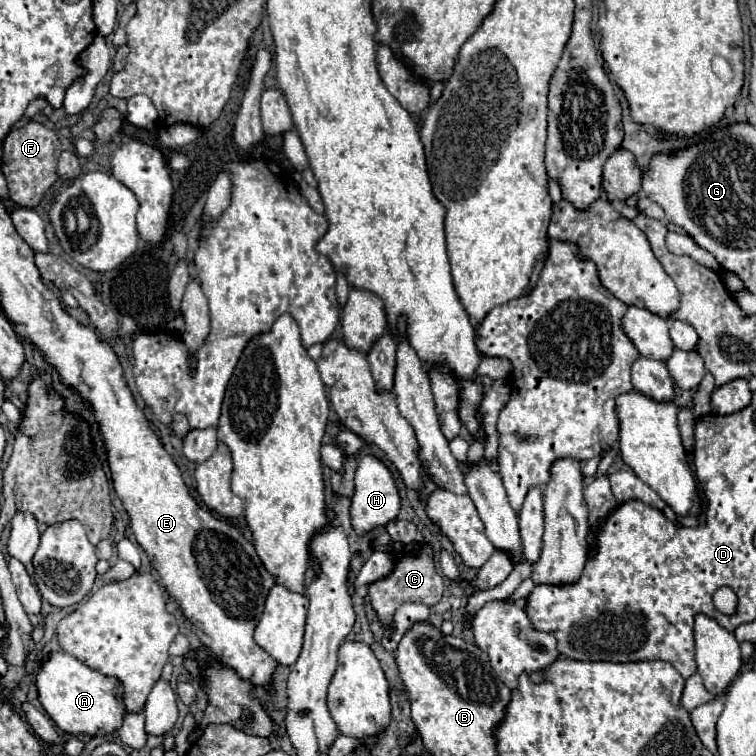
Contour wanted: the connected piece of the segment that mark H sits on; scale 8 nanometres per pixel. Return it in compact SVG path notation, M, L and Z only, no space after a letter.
M365 455L355 471L355 493L351 497L351 525L355 533L365 535L375 527L385 527L389 521L397 517L397 513L399 513L399 495L389 469L373 455Z

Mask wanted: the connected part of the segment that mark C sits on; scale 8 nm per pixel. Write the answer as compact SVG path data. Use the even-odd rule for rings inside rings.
M423 545L417 553L411 553L411 555L405 553L403 557L399 557L395 561L395 569L387 577L371 583L371 587L369 587L371 605L377 611L385 629L389 629L393 613L399 605L403 605L407 601L423 603L423 605L435 605L441 599L441 595L443 595L443 579L441 579L441 575L435 573L433 551L429 545Z

